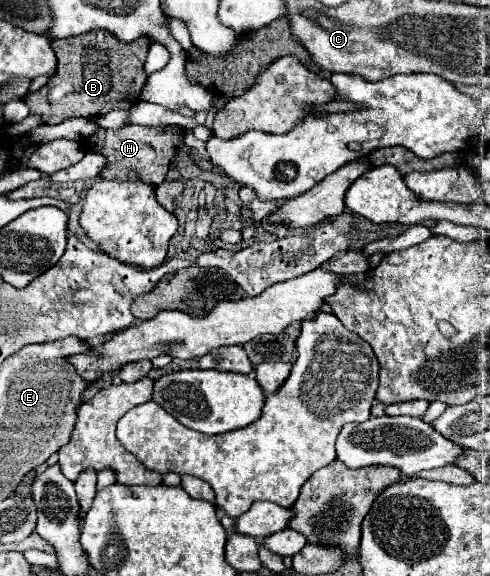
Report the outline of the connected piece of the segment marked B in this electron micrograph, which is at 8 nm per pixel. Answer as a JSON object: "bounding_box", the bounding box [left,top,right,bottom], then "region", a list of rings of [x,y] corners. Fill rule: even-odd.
{"bounding_box":[24,30,150,124],"region":[[[94,30],[82,36],[52,40],[58,58],[54,78],[36,92],[24,96],[30,112],[42,116],[44,124],[60,124],[68,118],[96,118],[110,110],[130,110],[138,100],[146,82],[144,62],[150,40],[138,38],[122,44],[112,32]]]}

